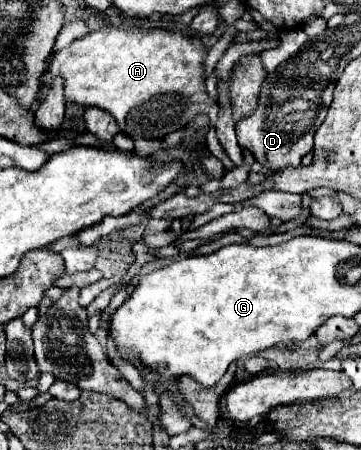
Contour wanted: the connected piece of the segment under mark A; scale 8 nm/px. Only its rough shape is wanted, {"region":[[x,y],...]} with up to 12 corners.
{"region":[[93,31],[41,75],[131,139],[197,115],[207,47],[183,33]]}

